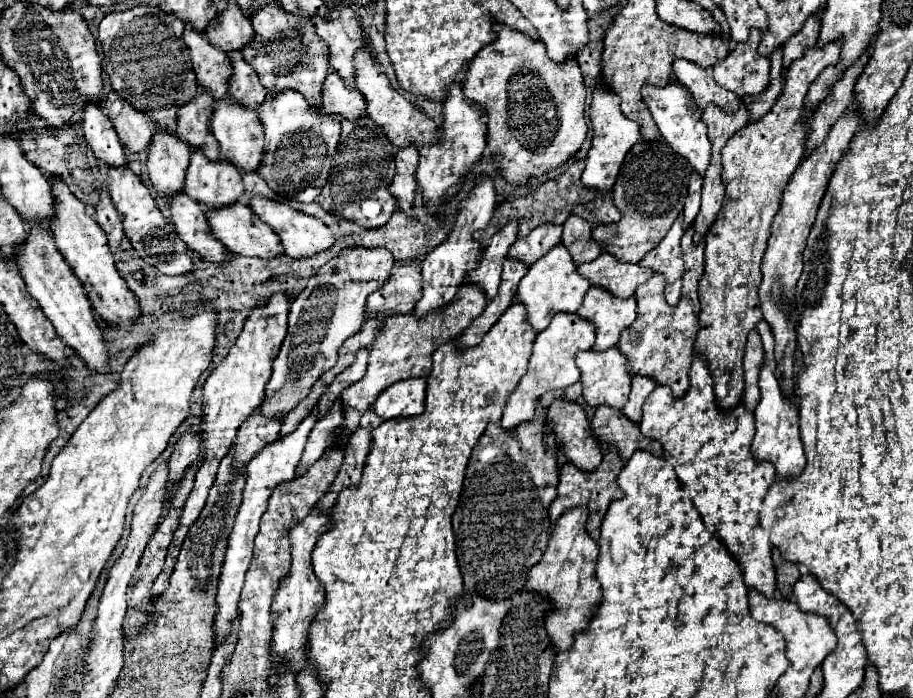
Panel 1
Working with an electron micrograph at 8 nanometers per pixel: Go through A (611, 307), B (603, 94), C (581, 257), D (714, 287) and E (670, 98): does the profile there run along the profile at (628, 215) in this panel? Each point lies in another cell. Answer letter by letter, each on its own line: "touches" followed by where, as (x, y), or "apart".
A: apart
B: touches (623, 163)
C: touches (596, 242)
D: apart
E: touches (678, 153)

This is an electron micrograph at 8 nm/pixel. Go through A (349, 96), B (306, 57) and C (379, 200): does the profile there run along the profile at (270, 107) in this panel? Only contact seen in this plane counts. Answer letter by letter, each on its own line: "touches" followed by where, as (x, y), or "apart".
A: touches (330, 114)
B: touches (300, 95)
C: touches (332, 161)

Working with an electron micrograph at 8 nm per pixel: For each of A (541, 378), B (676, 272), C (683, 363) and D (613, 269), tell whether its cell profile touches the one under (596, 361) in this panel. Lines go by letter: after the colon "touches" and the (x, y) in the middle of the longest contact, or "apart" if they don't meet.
A: touches (577, 365)
B: apart
C: touches (626, 361)
D: apart

